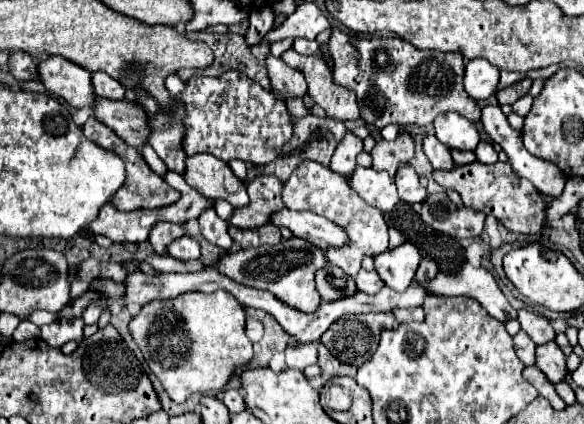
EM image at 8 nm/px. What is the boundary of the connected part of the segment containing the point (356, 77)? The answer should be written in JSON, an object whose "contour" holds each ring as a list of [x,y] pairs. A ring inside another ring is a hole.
{"contour":[[[334,28],[332,38],[328,42],[330,56],[332,56],[332,74],[334,82],[350,88],[358,96],[360,106],[360,118],[366,124],[376,126],[378,130],[388,124],[416,124],[426,126],[432,124],[432,120],[442,112],[458,112],[470,122],[480,122],[482,108],[476,104],[474,98],[470,98],[462,86],[464,80],[464,60],[460,54],[450,52],[434,52],[434,50],[418,50],[410,46],[410,42],[404,42],[400,38],[356,38],[348,36],[342,30]]]}

